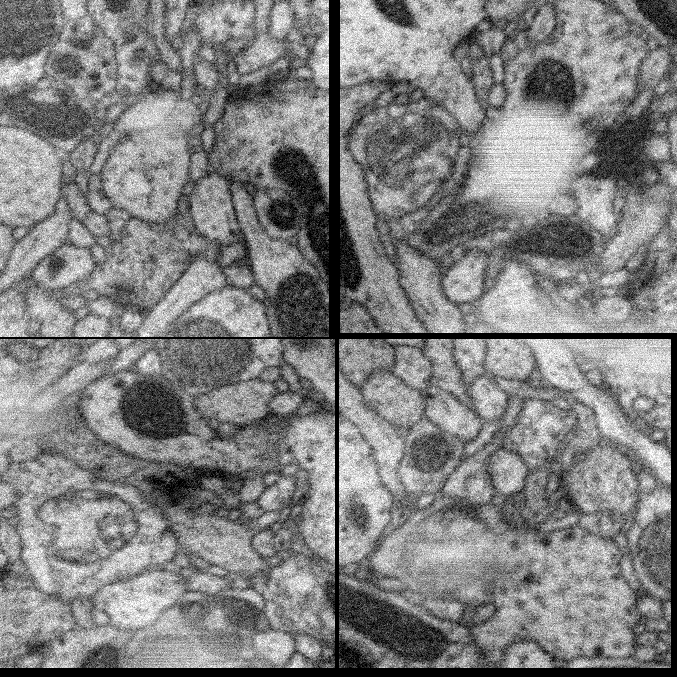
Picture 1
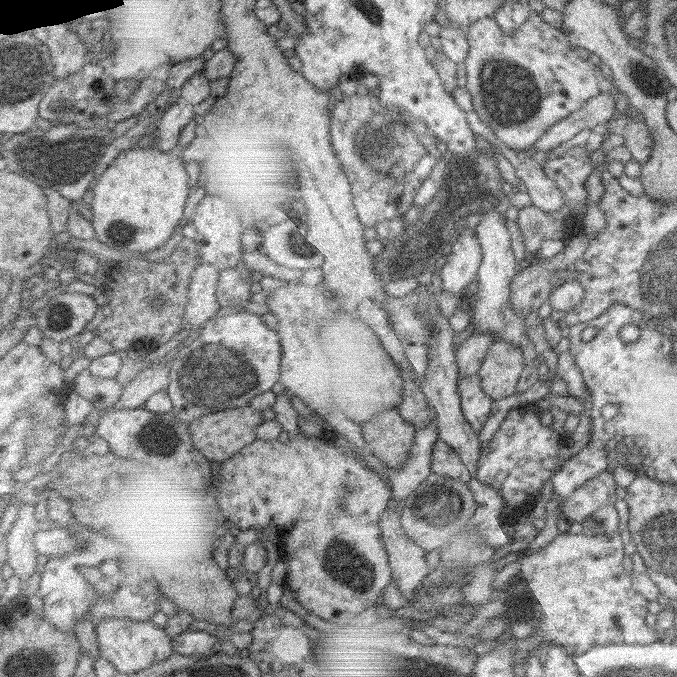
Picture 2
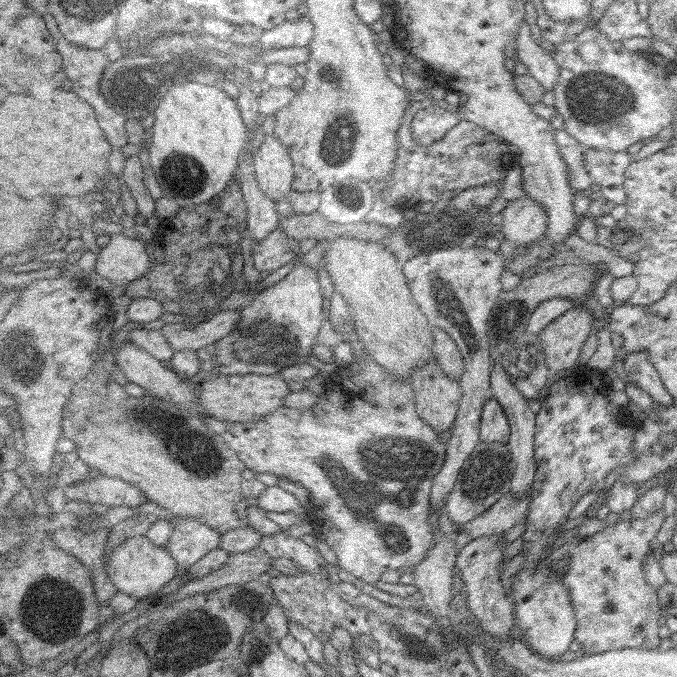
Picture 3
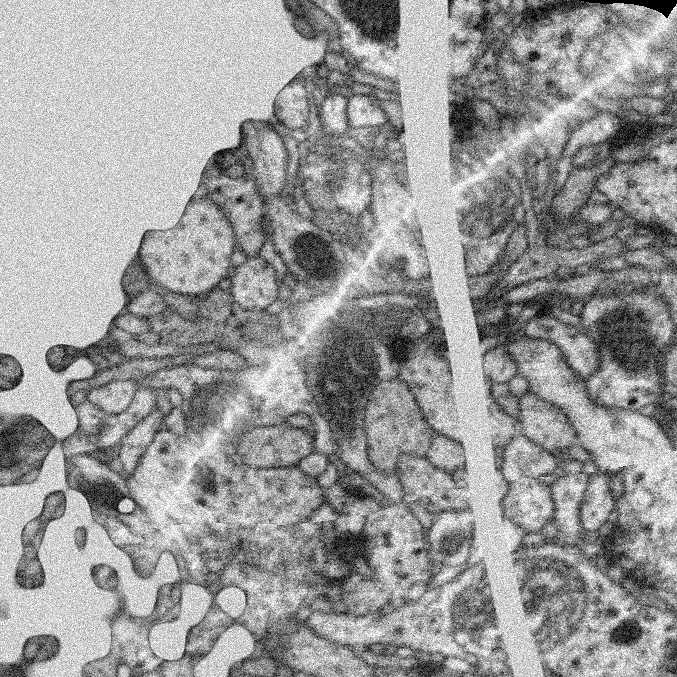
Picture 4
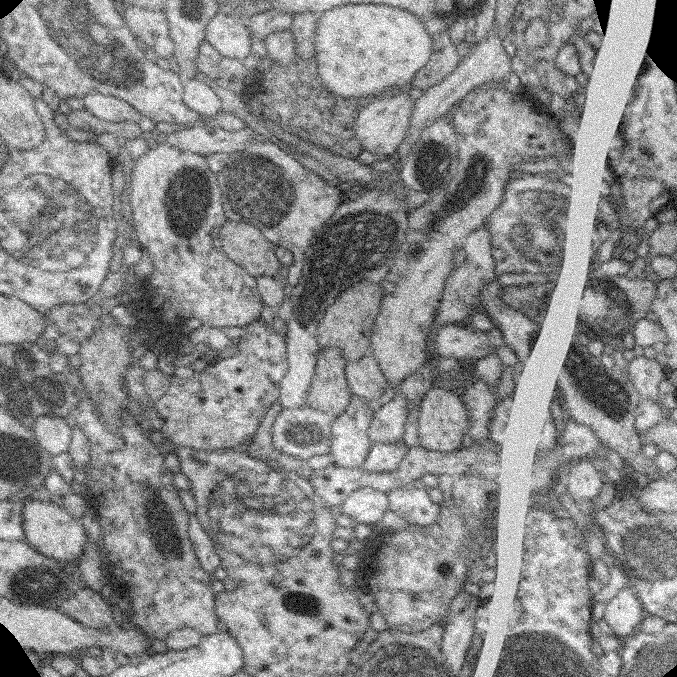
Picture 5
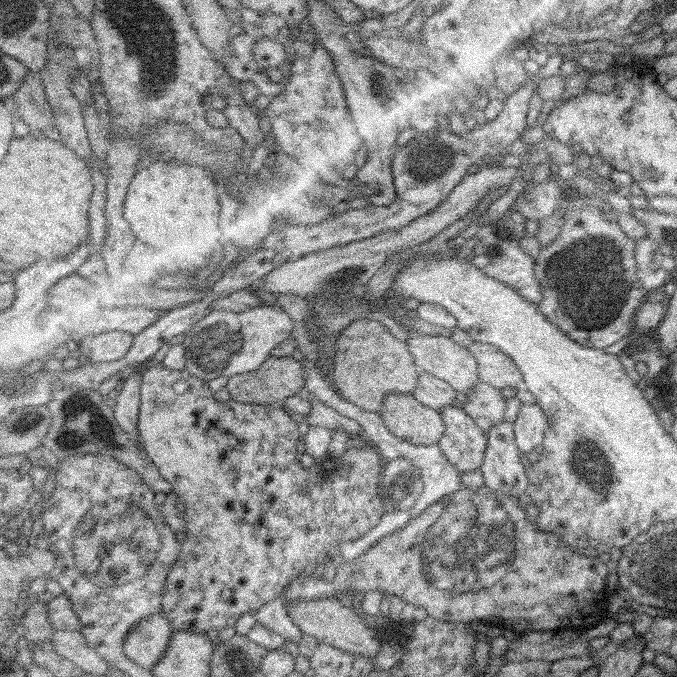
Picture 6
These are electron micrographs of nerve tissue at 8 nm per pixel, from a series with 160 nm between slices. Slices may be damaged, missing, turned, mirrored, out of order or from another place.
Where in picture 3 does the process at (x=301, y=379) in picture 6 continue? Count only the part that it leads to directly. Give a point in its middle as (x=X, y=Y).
(x=233, y=399)

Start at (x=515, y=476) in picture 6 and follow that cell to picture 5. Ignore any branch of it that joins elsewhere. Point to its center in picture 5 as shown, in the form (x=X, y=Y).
(x=384, y=458)

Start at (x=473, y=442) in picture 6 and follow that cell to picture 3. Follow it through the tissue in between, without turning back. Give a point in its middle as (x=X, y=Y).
(x=494, y=424)

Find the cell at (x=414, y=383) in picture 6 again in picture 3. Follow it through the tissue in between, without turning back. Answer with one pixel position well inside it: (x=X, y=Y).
(x=389, y=322)

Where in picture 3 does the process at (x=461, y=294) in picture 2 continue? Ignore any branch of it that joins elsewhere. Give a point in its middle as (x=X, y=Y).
(x=525, y=219)

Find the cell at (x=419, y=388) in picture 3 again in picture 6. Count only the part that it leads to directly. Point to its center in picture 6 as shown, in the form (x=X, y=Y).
(x=406, y=417)

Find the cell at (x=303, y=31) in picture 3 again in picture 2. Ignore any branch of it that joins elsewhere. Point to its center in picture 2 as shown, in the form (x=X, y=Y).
(x=184, y=109)

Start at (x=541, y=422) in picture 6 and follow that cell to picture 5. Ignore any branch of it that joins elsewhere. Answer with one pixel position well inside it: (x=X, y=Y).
(x=370, y=506)

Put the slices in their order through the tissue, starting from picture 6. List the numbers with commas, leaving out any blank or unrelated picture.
6, 4, 5, 1, 2, 3

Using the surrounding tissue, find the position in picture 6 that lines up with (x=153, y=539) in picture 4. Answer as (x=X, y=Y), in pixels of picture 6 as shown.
(x=130, y=484)

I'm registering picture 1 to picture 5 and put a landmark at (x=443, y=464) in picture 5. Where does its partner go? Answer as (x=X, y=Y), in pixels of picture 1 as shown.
(x=537, y=379)

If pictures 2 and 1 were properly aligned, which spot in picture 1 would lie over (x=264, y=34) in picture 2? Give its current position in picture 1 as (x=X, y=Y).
(x=281, y=40)

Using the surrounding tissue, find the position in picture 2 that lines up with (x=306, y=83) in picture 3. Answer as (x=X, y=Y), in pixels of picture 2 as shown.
(x=222, y=98)

